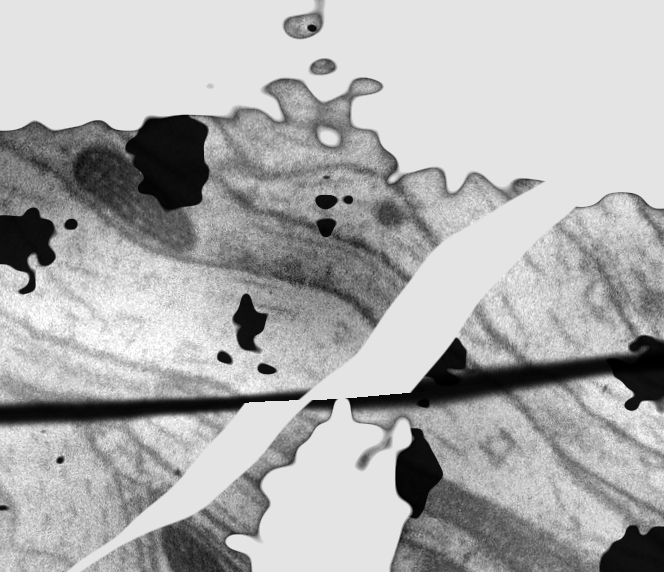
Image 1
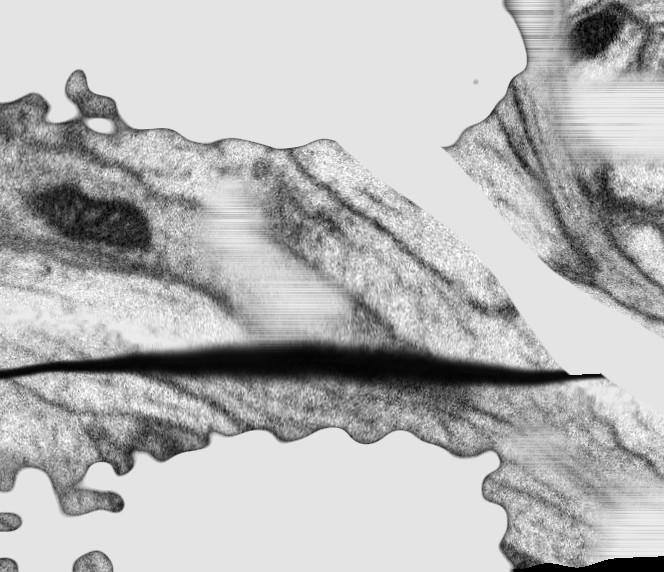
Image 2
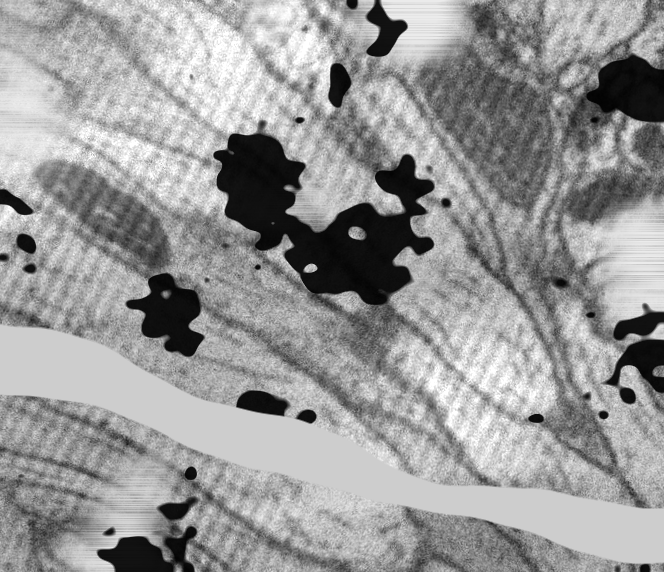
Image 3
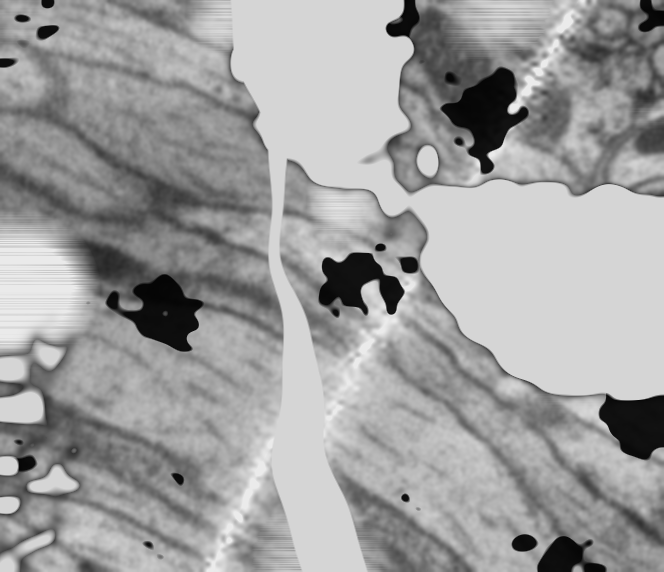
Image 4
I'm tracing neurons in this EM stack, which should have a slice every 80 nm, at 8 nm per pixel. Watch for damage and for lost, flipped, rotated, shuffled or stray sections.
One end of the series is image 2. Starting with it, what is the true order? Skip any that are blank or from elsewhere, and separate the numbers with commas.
2, 3, 1, 4

